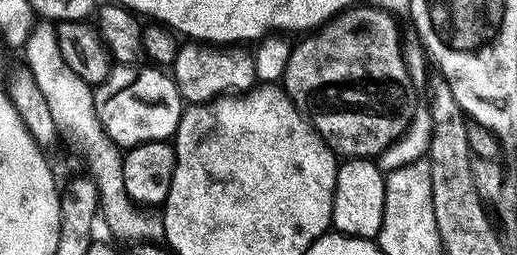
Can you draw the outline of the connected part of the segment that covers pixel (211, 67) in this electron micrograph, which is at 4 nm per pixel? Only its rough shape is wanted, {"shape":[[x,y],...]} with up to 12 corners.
{"shape":[[237,44],[177,47],[186,103],[252,90],[257,60]]}

